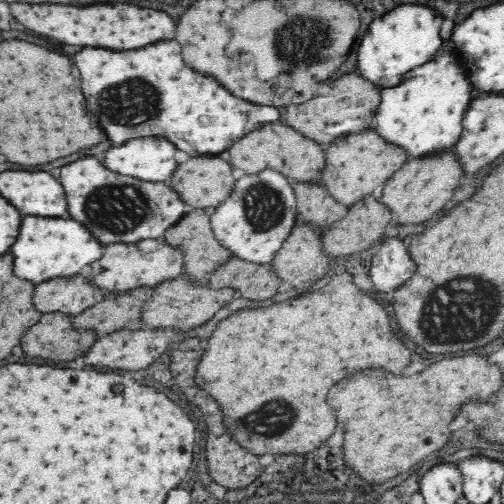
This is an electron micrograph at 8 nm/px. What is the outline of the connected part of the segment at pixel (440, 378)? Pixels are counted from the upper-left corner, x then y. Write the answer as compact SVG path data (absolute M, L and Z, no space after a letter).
M480 356L442 360L410 378L398 378L386 370L364 370L348 376L348 380L342 380L336 386L332 386L326 398L328 406L336 414L336 420L344 426L344 444L342 444L344 462L354 470L358 478L362 478L368 484L382 484L390 478L396 478L402 472L408 472L408 468L416 466L428 454L448 444L450 432L446 424L454 420L460 404L468 402L470 398L488 398L490 394L500 390L494 388L498 382L500 382L498 368L490 366L486 358Z

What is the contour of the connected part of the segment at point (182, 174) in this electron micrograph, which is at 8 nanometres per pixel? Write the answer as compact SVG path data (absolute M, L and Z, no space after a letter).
M190 158L186 164L176 166L176 172L170 176L170 186L180 196L180 200L192 208L216 208L232 192L234 174L232 168L228 168L228 162L222 158Z

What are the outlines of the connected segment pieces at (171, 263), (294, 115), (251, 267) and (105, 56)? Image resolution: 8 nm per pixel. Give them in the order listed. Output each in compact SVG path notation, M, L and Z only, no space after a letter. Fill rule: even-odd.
M144 240L144 242L136 242L136 244L112 244L112 246L106 246L104 248L104 254L100 256L100 260L92 262L88 268L90 268L90 274L88 274L88 280L92 286L100 288L100 290L120 290L124 293L126 291L138 288L146 287L152 288L164 282L164 280L170 280L170 278L178 278L178 274L181 274L180 264L180 252L168 244L162 244L158 240Z
M346 74L340 80L332 82L332 90L328 92L328 96L318 96L298 106L286 106L284 116L280 106L280 124L290 126L302 136L314 140L318 146L328 144L342 134L358 134L370 126L376 106L380 104L380 90L372 86L375 84L364 84L364 80L360 80L360 76L356 74Z
M232 255L222 266L209 274L205 285L214 290L234 288L242 294L242 298L248 300L266 300L277 293L280 280L268 264L256 264Z
M158 42L132 52L82 48L76 54L76 66L82 74L90 116L100 122L100 128L106 128L104 134L114 146L130 138L162 136L188 156L220 154L254 128L278 120L276 108L252 106L218 86L216 80L190 70L182 58L182 46L176 42ZM156 96L172 100L146 100Z

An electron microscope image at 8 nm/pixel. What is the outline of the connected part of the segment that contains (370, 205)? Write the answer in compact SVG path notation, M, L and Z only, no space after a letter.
M376 196L364 197L357 203L347 207L344 218L329 223L329 227L321 232L321 247L328 256L337 256L339 261L348 258L354 252L373 249L384 238L384 230L391 219L391 212Z

